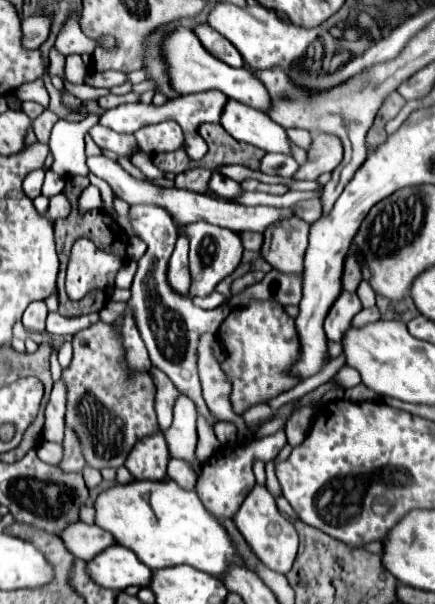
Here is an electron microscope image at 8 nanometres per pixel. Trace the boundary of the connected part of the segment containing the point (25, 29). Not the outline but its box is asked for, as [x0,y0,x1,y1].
[22,16,50,50]

